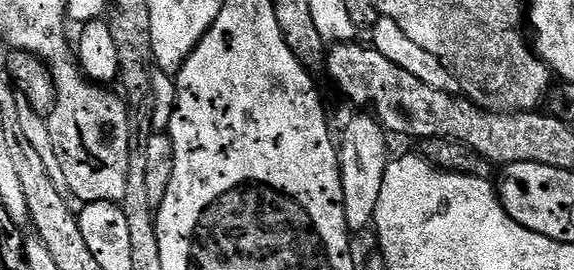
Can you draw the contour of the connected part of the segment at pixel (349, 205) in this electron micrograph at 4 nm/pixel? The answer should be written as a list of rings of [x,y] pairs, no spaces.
[[[372,115],[357,117],[345,129],[345,138],[339,141],[343,207],[350,234],[357,235],[373,225],[375,207],[379,207],[379,191],[383,191],[385,168],[391,164],[389,145],[385,142],[386,130]]]

